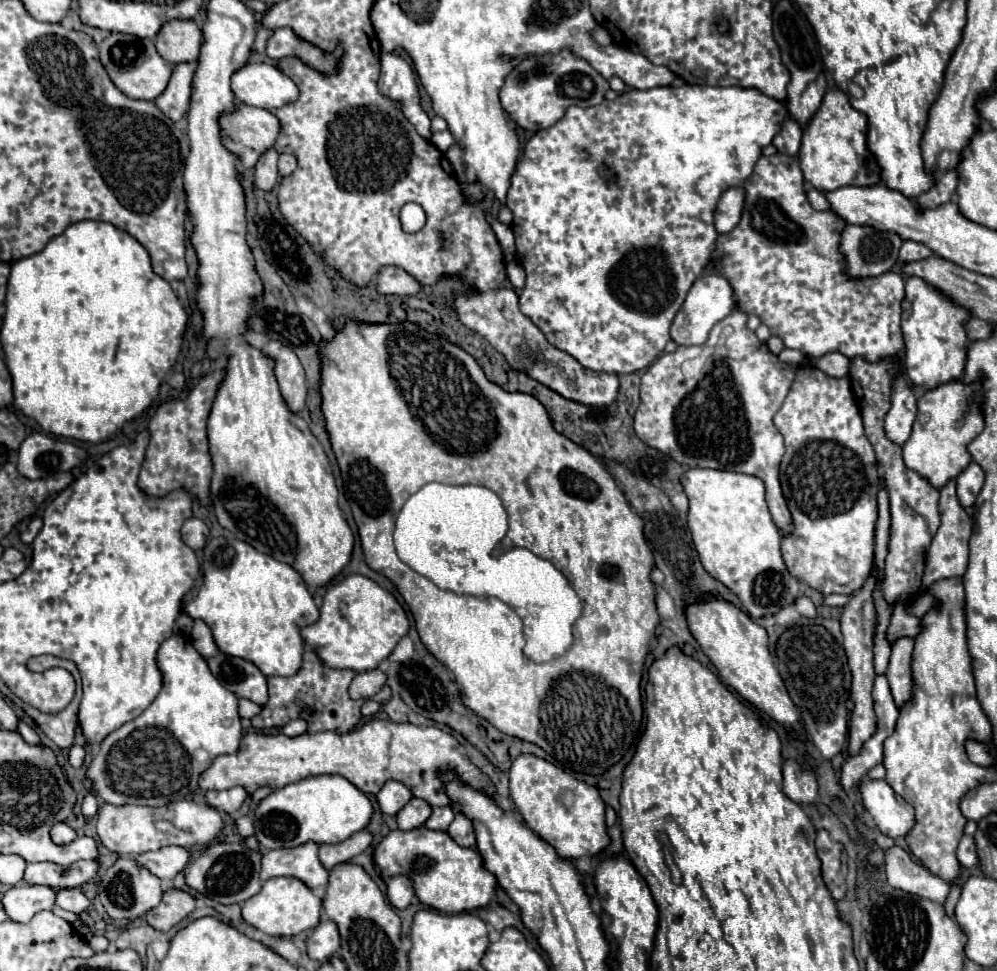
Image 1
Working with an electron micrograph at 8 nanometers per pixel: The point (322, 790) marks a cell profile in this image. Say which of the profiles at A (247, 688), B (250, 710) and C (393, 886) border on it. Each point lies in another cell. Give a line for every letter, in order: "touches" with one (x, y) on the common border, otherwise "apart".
A: apart
B: apart
C: apart

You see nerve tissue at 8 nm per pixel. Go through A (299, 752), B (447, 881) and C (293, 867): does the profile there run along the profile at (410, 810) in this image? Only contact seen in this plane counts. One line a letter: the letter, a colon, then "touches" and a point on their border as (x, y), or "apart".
A: touches (423, 800)
B: touches (410, 829)
C: apart

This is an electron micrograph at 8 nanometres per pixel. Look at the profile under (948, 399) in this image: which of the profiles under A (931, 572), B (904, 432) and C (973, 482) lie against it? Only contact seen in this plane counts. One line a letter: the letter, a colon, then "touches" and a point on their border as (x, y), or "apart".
A: touches (946, 482)
B: touches (913, 421)
C: touches (963, 469)

